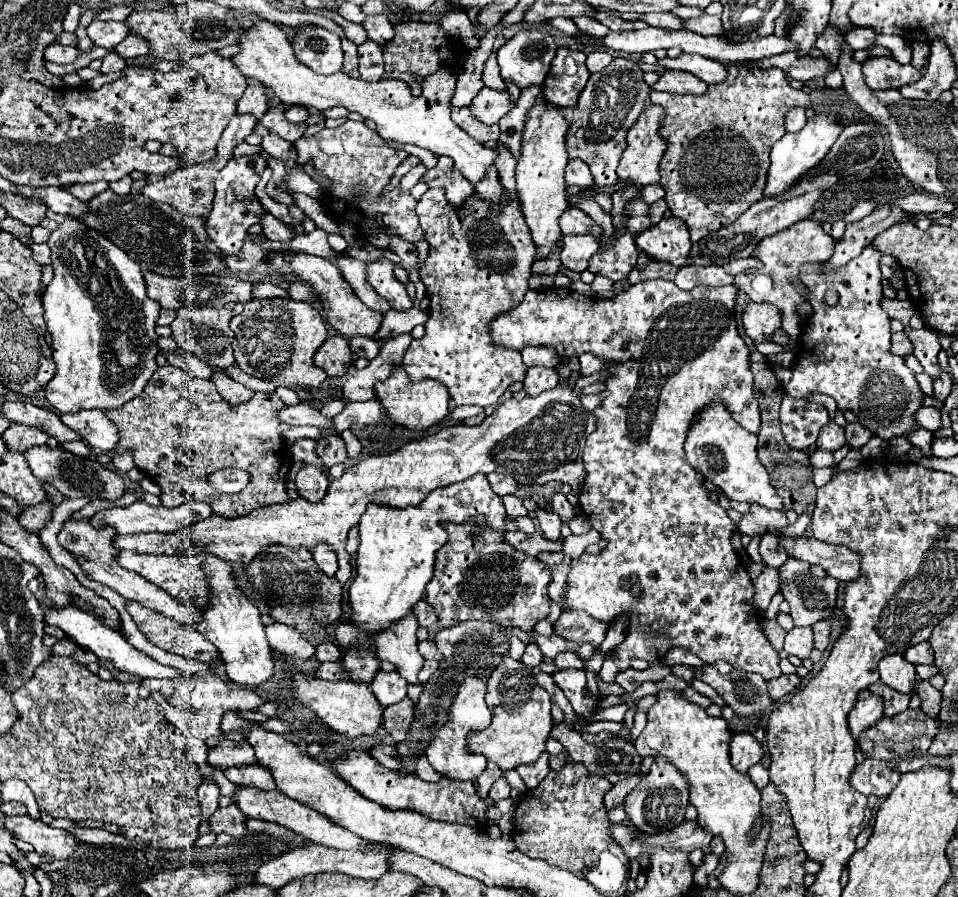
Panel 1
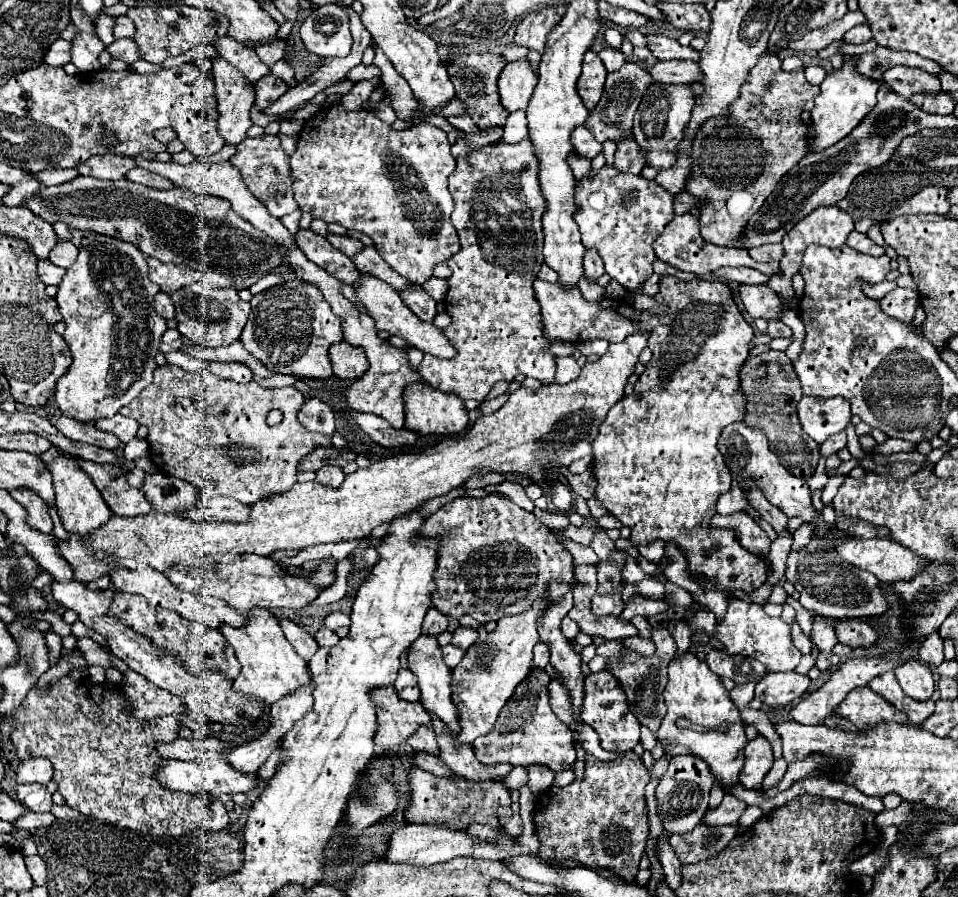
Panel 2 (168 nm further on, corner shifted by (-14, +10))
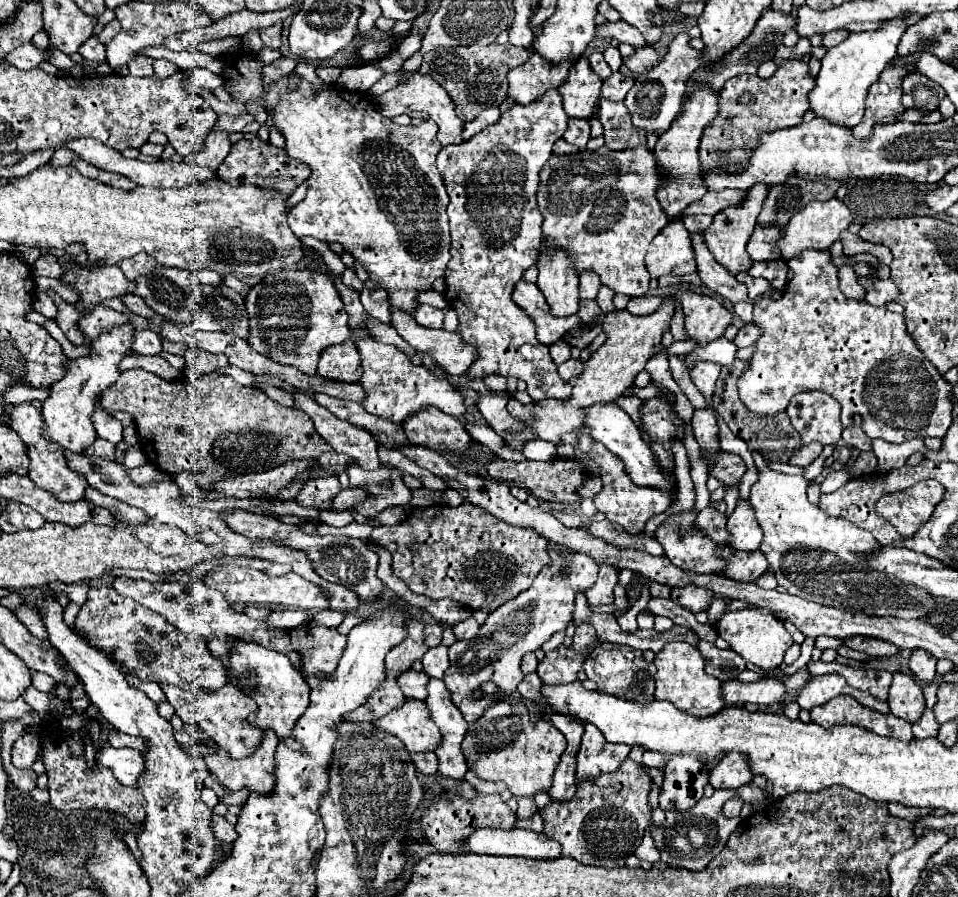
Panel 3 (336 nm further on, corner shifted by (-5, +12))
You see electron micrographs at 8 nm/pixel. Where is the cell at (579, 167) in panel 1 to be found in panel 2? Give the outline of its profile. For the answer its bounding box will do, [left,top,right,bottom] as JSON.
[570,126,602,160]

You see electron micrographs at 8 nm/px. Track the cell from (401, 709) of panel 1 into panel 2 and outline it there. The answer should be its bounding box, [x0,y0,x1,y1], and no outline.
[400,728,440,754]

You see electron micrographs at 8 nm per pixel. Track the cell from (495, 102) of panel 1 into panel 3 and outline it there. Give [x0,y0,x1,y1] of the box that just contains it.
[507,52,571,104]

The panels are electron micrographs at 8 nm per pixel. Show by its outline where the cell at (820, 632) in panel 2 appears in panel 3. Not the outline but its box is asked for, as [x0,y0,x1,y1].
[815,636,843,650]

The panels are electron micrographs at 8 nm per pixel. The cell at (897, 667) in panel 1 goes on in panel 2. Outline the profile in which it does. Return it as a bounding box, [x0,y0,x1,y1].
[896,660,934,700]

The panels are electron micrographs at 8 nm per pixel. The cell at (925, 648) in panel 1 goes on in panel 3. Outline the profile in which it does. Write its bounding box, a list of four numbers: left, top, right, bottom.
[909,650,935,682]

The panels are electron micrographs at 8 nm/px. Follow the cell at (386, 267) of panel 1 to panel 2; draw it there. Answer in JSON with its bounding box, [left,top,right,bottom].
[402,284,436,322]

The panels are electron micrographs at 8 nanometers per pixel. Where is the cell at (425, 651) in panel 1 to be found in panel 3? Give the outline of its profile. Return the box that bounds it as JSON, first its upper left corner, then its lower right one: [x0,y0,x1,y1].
[451,618,479,640]

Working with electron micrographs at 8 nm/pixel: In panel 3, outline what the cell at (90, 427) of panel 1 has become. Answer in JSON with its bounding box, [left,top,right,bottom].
[93,410,123,444]

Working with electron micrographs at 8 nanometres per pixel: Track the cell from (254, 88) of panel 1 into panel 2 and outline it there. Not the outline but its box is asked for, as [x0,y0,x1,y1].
[256,42,286,64]

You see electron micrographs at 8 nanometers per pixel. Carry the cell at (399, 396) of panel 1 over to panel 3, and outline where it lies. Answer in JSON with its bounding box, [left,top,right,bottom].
[401,408,471,452]

